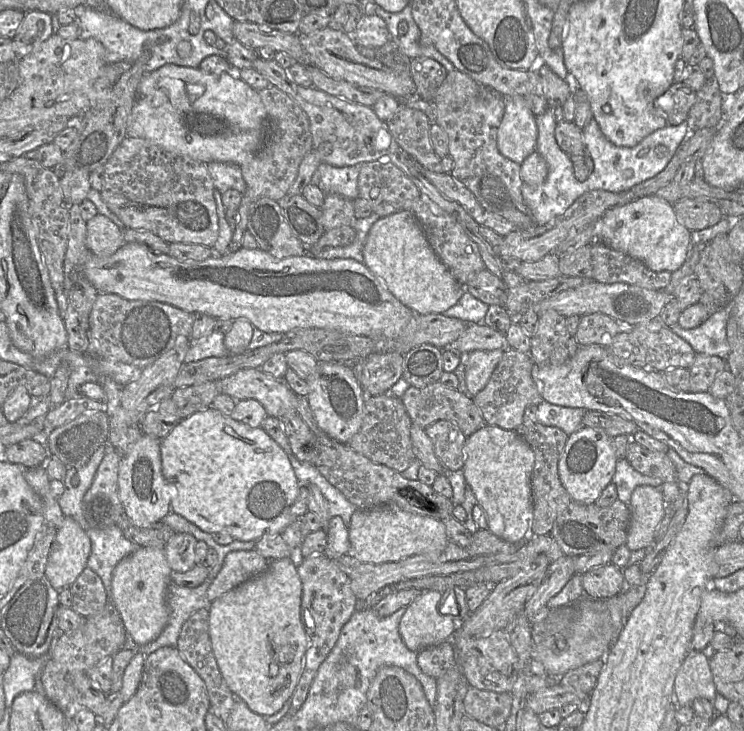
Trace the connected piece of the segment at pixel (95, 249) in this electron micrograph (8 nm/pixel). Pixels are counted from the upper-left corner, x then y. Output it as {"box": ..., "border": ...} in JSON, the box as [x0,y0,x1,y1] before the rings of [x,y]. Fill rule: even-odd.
{"box":[87,214,125,257],"border":[[[97,214],[87,222],[87,246],[98,257],[108,257],[125,245],[120,228],[104,215]]]}

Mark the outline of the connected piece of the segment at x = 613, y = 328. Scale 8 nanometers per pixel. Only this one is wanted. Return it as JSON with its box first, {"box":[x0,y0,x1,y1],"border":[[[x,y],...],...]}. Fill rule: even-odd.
{"box":[575,313,632,346],"border":[[[603,313],[585,314],[580,317],[575,339],[580,345],[608,346],[612,343],[614,336],[620,332],[629,331],[632,327],[626,323],[618,323]]]}

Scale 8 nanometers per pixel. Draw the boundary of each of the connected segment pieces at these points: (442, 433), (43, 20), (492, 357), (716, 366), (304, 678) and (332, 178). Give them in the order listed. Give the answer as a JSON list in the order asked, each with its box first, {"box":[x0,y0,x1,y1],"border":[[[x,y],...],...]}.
[{"box":[424,420,467,471],"border":[[[439,420],[424,428],[430,438],[435,455],[447,471],[462,470],[465,463],[467,437],[460,428],[448,420]]]},{"box":[12,10,52,58],"border":[[[39,10],[26,12],[12,40],[17,58],[22,58],[31,53],[36,46],[52,34],[52,18],[49,13]]]},{"box":[461,349,503,396],"border":[[[501,349],[474,350],[461,354],[461,362],[466,366],[466,386],[471,396],[486,386],[503,354]]]},{"box":[690,354,727,393],"border":[[[696,354],[690,370],[690,393],[708,392],[716,376],[727,368],[727,362],[718,356]]]},{"box":[288,554,358,715],"border":[[[325,554],[303,558],[297,565],[297,572],[303,586],[301,620],[309,639],[309,646],[304,656],[298,684],[291,697],[288,711],[290,715],[297,713],[304,704],[319,666],[335,646],[343,626],[357,610],[358,602],[348,576]]]},{"box":[318,162,360,201],"border":[[[321,162],[318,171],[320,173],[318,186],[325,194],[338,194],[353,201],[359,197],[360,165],[336,167]]]}]

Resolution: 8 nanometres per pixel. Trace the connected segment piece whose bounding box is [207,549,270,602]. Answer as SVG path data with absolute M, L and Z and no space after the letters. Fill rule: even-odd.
M255 549L228 553L223 566L207 589L207 598L213 602L247 580L265 572L270 561Z

